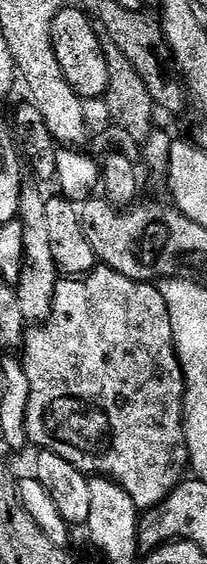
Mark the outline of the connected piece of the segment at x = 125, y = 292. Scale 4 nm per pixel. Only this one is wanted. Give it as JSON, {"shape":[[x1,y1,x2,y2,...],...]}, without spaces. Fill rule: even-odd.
{"shape":[[97,266,91,272,79,278,64,278,59,281,53,296,52,312,48,319,39,326,32,326,23,334,22,351,24,365,22,371,29,382,29,402,26,410,25,428,28,439,36,448,51,449,54,454,67,457,79,472,93,477,107,476,134,498,137,509,157,508,176,487,185,479,185,470,189,467,188,446,184,433,184,391,185,380,183,366,176,356,175,334,172,333,171,316,168,313,166,298,155,283,142,280,131,280,112,268],[99,356,104,356,104,368,100,365],[104,380,104,392,98,385]]}

